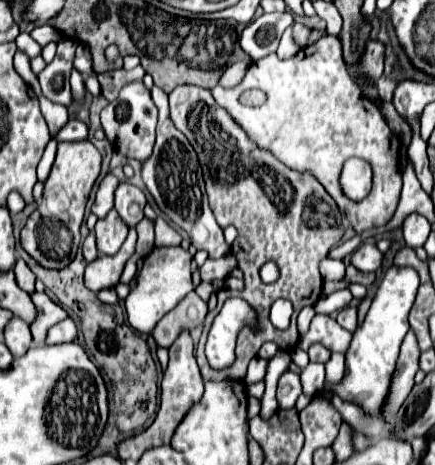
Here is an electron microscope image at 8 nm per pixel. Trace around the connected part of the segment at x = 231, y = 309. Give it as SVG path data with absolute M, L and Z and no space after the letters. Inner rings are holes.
M227 299L215 317L205 345L211 367L223 369L235 359L235 341L243 327L257 327L257 315L243 299ZM223 363L223 365L221 365Z

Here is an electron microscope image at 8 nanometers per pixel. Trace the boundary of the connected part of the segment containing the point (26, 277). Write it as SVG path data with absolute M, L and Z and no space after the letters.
M23 259L17 261L17 265L15 265L13 271L15 271L15 277L17 277L19 287L21 287L23 291L27 291L27 293L33 293L33 291L35 291L35 275L33 275L33 271L25 265Z

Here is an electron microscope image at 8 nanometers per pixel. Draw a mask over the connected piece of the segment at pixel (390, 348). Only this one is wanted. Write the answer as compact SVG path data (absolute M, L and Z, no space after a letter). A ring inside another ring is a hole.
M389 267L379 289L373 297L373 303L365 315L361 327L353 333L351 347L345 355L345 379L339 385L327 385L341 399L357 403L367 413L377 415L391 383L391 373L395 369L395 361L399 357L399 347L411 329L407 323L409 309L415 301L419 287L419 275L413 267Z

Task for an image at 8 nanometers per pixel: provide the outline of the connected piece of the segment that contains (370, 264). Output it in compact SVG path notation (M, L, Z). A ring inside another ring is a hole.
M363 243L351 257L351 263L363 271L363 273L373 273L383 265L383 253L377 249L375 243Z

